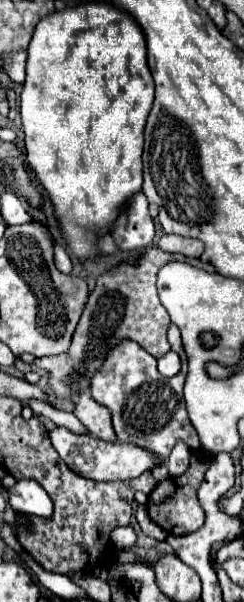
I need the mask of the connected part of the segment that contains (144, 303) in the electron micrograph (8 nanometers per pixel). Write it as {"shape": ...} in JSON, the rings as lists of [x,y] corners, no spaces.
{"shape":[[[148,248],[146,252],[142,252],[136,264],[118,264],[108,272],[104,272],[98,278],[96,288],[90,292],[90,298],[74,332],[70,350],[64,356],[44,356],[36,360],[38,368],[50,372],[50,386],[58,398],[72,398],[76,402],[80,390],[88,388],[90,378],[102,364],[104,356],[124,338],[140,342],[140,346],[154,358],[162,358],[170,350],[166,338],[170,318],[166,308],[160,304],[156,296],[156,272],[168,260],[182,260],[194,264],[196,268],[212,268],[212,272],[216,272],[210,262],[202,262],[198,258],[186,258],[180,254],[168,254],[160,248]]]}

